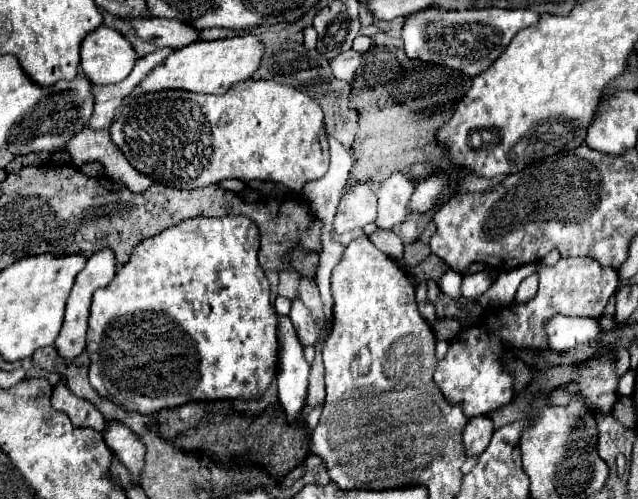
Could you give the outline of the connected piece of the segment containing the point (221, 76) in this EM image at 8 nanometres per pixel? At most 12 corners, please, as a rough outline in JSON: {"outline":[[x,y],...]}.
{"outline":[[256,36],[174,50],[132,90],[224,94],[260,66]]}

